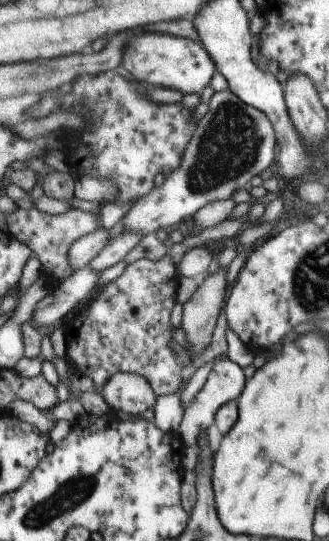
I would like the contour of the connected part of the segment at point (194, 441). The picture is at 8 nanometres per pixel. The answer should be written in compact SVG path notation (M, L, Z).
M228 359L215 364L203 389L197 392L197 396L191 400L190 404L187 404L181 425L177 432L175 432L175 434L178 434L182 438L186 447L198 446L200 435L207 433L210 426L214 424L217 412L229 402L239 399L244 390L246 380L244 370L235 362Z

